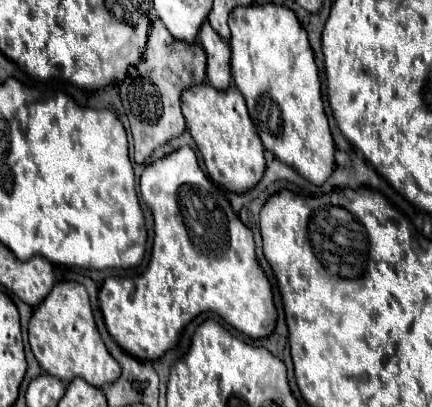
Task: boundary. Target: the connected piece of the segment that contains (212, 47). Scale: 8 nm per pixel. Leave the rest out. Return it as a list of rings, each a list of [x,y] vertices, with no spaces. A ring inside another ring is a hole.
[[[205,22],[199,32],[199,44],[203,46],[207,54],[207,78],[213,88],[227,90],[231,84],[231,50],[225,40],[219,38],[219,34]]]

